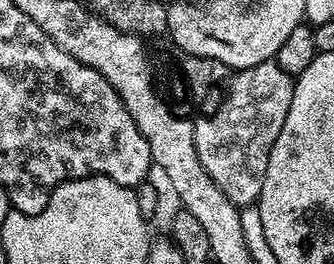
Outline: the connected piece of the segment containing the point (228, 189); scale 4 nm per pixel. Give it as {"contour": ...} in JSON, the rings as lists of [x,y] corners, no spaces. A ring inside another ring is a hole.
{"contour":[[[262,62],[253,68],[236,70],[226,83],[227,99],[219,106],[219,111],[212,116],[211,122],[201,126],[201,144],[197,156],[211,178],[211,183],[221,191],[224,198],[236,208],[254,207],[261,196],[261,184],[265,180],[265,168],[269,168],[269,152],[281,136],[285,116],[289,116],[289,104],[293,104],[295,78],[285,73],[278,62]]]}

